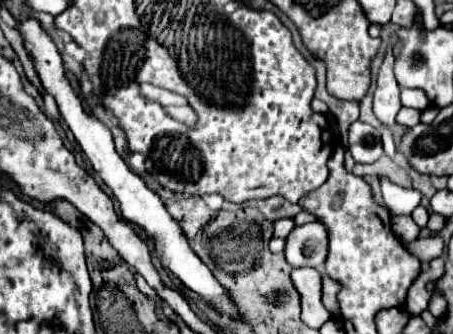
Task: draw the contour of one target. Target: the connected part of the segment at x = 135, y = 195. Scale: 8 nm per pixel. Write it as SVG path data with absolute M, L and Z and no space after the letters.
M24 18L16 24L16 30L22 34L22 40L24 40L24 46L28 50L28 56L32 58L34 62L34 70L36 70L36 76L40 78L40 84L44 88L44 92L48 96L52 96L58 104L58 110L66 122L66 126L70 128L70 132L74 134L74 140L80 144L82 152L86 154L86 158L90 160L92 168L98 172L98 176L104 180L104 184L114 192L116 200L120 202L120 210L124 214L126 220L134 222L134 224L140 224L148 236L152 236L154 240L154 250L158 252L158 256L162 258L164 266L168 266L168 270L178 276L190 290L202 294L212 306L216 306L220 312L228 312L228 314L236 314L236 308L234 304L230 302L230 298L226 296L226 290L216 282L216 278L212 276L212 272L202 264L202 260L192 252L182 228L178 226L178 222L166 212L162 200L160 204L148 204L148 202L142 202L142 198L146 200L148 198L148 186L146 182L136 174L132 172L126 162L122 160L122 156L114 150L114 140L112 140L112 132L108 126L104 126L94 114L88 114L84 108L82 108L82 102L76 94L76 90L70 86L68 82L68 76L66 76L66 70L64 70L64 64L62 64L62 56L52 40L52 36L42 28L42 24L36 20L36 18Z

